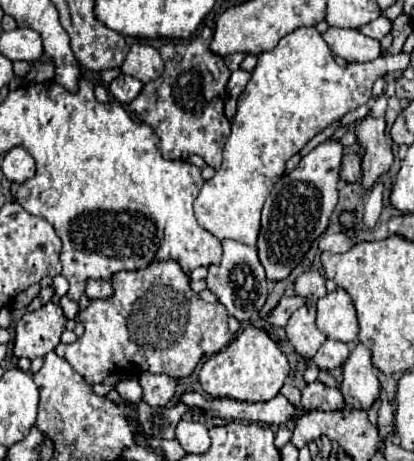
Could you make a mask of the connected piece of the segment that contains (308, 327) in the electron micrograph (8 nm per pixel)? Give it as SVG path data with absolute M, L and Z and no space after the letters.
M302 305L296 313L292 313L288 325L286 325L286 337L294 345L296 353L312 359L318 351L318 347L326 341L326 335L316 327L316 307L314 305Z

